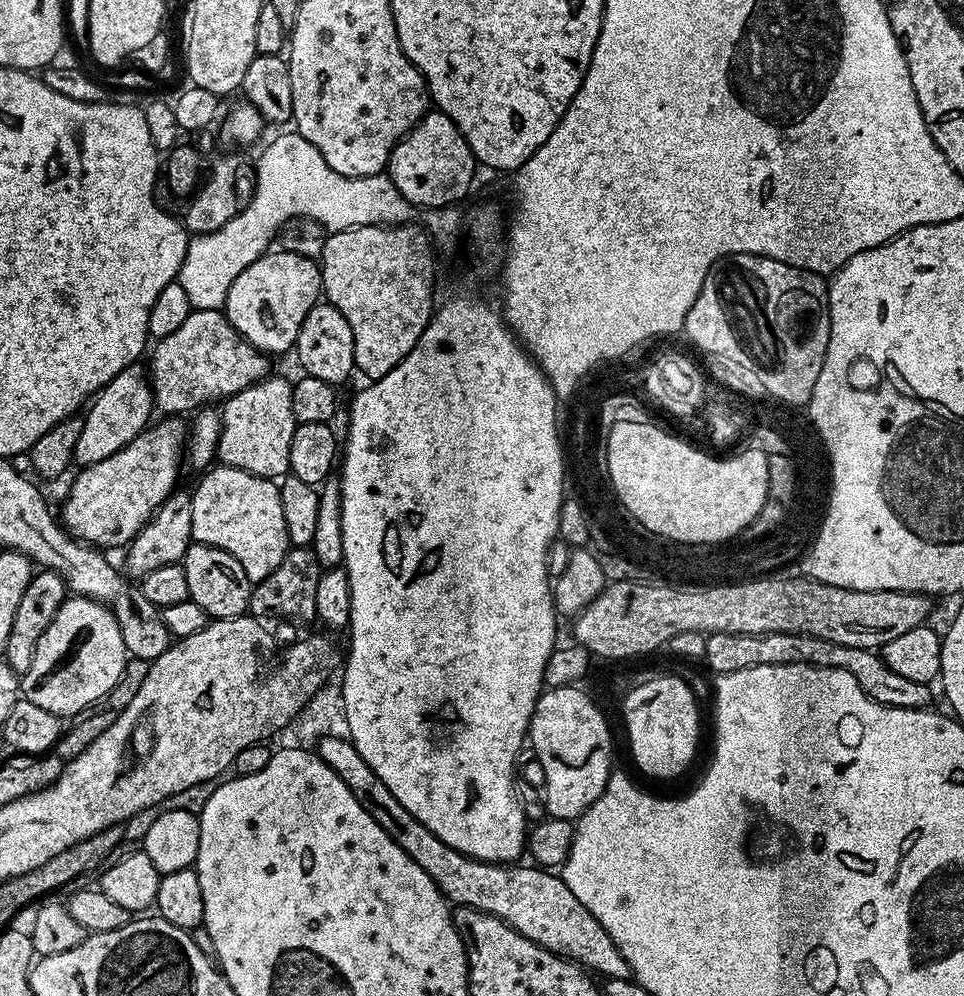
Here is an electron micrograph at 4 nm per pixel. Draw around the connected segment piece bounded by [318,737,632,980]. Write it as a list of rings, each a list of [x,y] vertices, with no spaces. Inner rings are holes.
[[[322,737],[318,741],[318,755],[324,759],[326,766],[330,766],[343,778],[346,786],[350,786],[352,793],[364,803],[366,814],[370,814],[370,818],[374,818],[374,822],[378,822],[378,826],[382,826],[382,830],[386,830],[386,834],[390,834],[390,838],[394,838],[398,846],[410,854],[422,866],[422,870],[426,870],[426,874],[430,874],[430,878],[438,886],[445,900],[462,908],[473,908],[479,912],[485,912],[506,922],[511,928],[518,930],[518,934],[530,938],[530,942],[551,952],[557,952],[559,956],[567,956],[568,959],[576,961],[577,964],[587,969],[589,973],[601,972],[601,977],[622,978],[623,980],[631,977],[632,968],[626,962],[626,958],[622,958],[622,950],[618,950],[614,938],[606,934],[602,922],[598,922],[598,918],[594,918],[594,914],[590,914],[590,910],[586,910],[586,906],[582,906],[582,902],[574,898],[570,886],[566,886],[563,875],[539,866],[516,868],[520,866],[491,864],[485,860],[475,860],[446,846],[442,838],[430,834],[430,830],[418,822],[414,814],[410,814],[410,810],[406,810],[406,806],[402,806],[402,802],[398,802],[394,794],[390,794],[390,790],[386,790],[386,782],[382,782],[382,778],[378,778],[374,770],[370,770],[362,754],[358,754],[358,750],[352,745],[351,739]]]

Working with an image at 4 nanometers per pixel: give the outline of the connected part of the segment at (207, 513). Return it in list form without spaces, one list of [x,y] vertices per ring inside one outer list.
[[[223,466],[213,467],[201,476],[204,477],[200,485],[191,489],[193,541],[234,554],[242,562],[246,578],[253,582],[266,578],[280,565],[290,547],[279,487],[271,479]]]

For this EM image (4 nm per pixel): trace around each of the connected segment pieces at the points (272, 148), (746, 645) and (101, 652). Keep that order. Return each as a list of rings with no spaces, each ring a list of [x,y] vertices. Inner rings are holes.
[[[289,130],[285,136],[274,137],[265,146],[256,164],[256,189],[236,216],[210,234],[191,237],[178,277],[186,290],[190,308],[223,309],[230,286],[234,286],[234,278],[273,247],[281,226],[295,216],[309,215],[310,208],[304,205],[304,200],[316,204],[318,218],[329,233],[371,224],[406,224],[413,219],[414,213],[414,206],[400,193],[398,186],[394,186],[391,176],[338,174],[338,170],[326,166],[326,158],[318,154],[314,145],[306,142],[299,132]]]
[[[713,632],[706,639],[703,663],[713,668],[713,673],[725,676],[738,670],[750,670],[754,666],[782,666],[783,664],[813,664],[815,668],[837,668],[854,674],[854,682],[875,704],[891,708],[928,708],[932,700],[932,688],[922,682],[910,682],[886,666],[879,651],[858,646],[842,646],[838,642],[826,642],[817,636],[771,632],[765,636]]]
[[[87,594],[69,595],[62,602],[58,614],[54,614],[50,626],[46,626],[42,638],[38,638],[34,658],[30,658],[30,670],[22,673],[20,690],[23,699],[29,700],[34,706],[40,706],[59,718],[66,716],[76,718],[85,710],[91,709],[92,703],[100,699],[103,701],[107,697],[119,683],[129,659],[119,624],[110,607],[93,600]]]

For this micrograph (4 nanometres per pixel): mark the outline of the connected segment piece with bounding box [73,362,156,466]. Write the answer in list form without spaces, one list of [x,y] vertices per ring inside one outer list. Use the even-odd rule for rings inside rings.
[[[138,362],[126,367],[121,374],[100,389],[87,411],[83,413],[82,434],[79,435],[73,450],[75,463],[80,466],[97,464],[126,447],[140,432],[149,427],[155,408],[151,381],[145,367]]]

